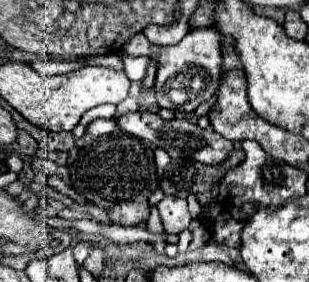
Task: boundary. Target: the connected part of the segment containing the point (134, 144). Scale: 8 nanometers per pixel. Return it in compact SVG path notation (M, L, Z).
M116 130L108 136L86 140L82 148L78 148L78 156L68 166L70 182L76 192L80 192L84 198L92 200L92 204L104 208L110 216L110 220L118 226L136 226L140 222L146 222L150 216L150 194L158 188L158 174L156 174L156 162L154 162L154 150L150 142L140 140L136 136L130 136L124 130Z

